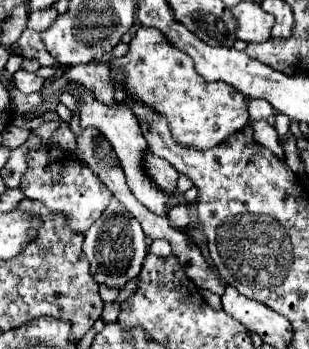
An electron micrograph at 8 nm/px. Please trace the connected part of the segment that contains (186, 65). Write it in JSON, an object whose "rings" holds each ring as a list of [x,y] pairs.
{"rings":[[[139,28],[129,42],[127,56],[113,58],[111,68],[125,72],[127,94],[143,100],[167,118],[171,134],[179,146],[209,150],[227,140],[233,132],[245,128],[249,120],[243,94],[231,90],[225,82],[203,82],[203,78],[195,74],[191,58],[179,54],[179,50],[171,50],[167,40],[157,34],[157,30]]]}

